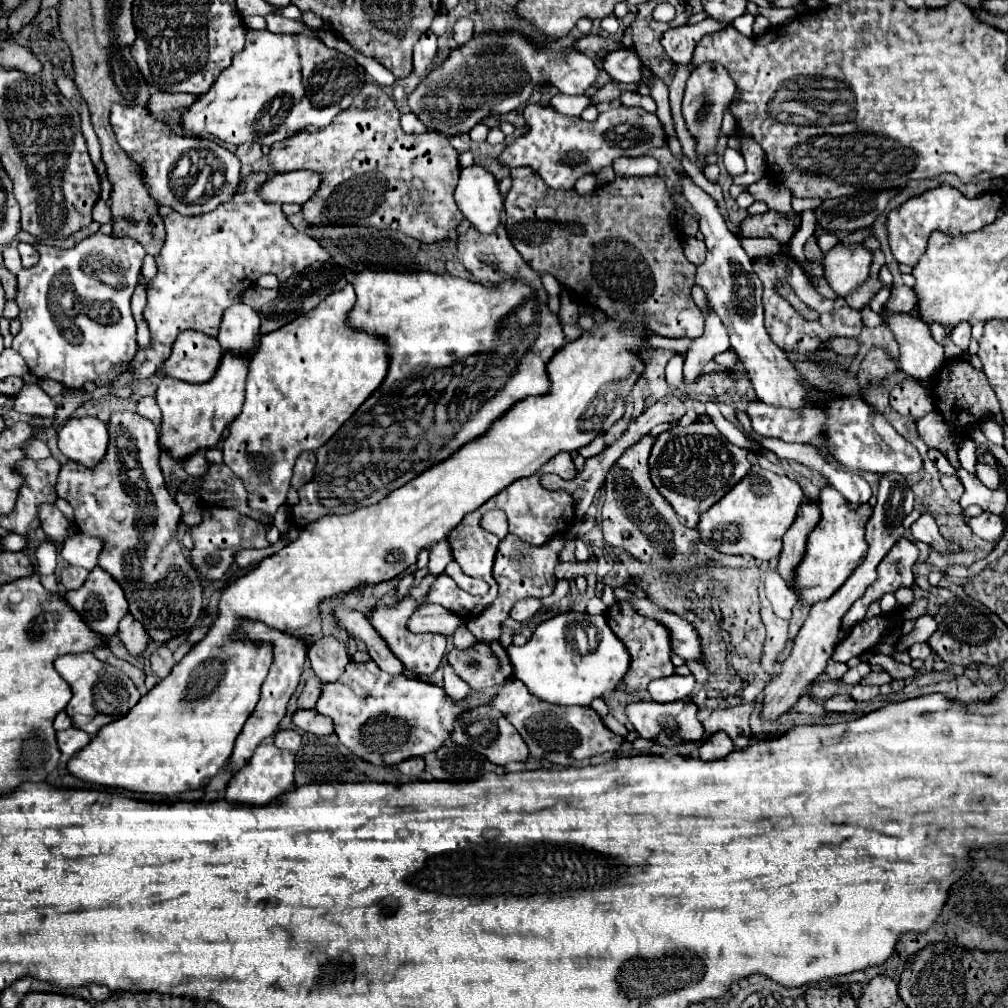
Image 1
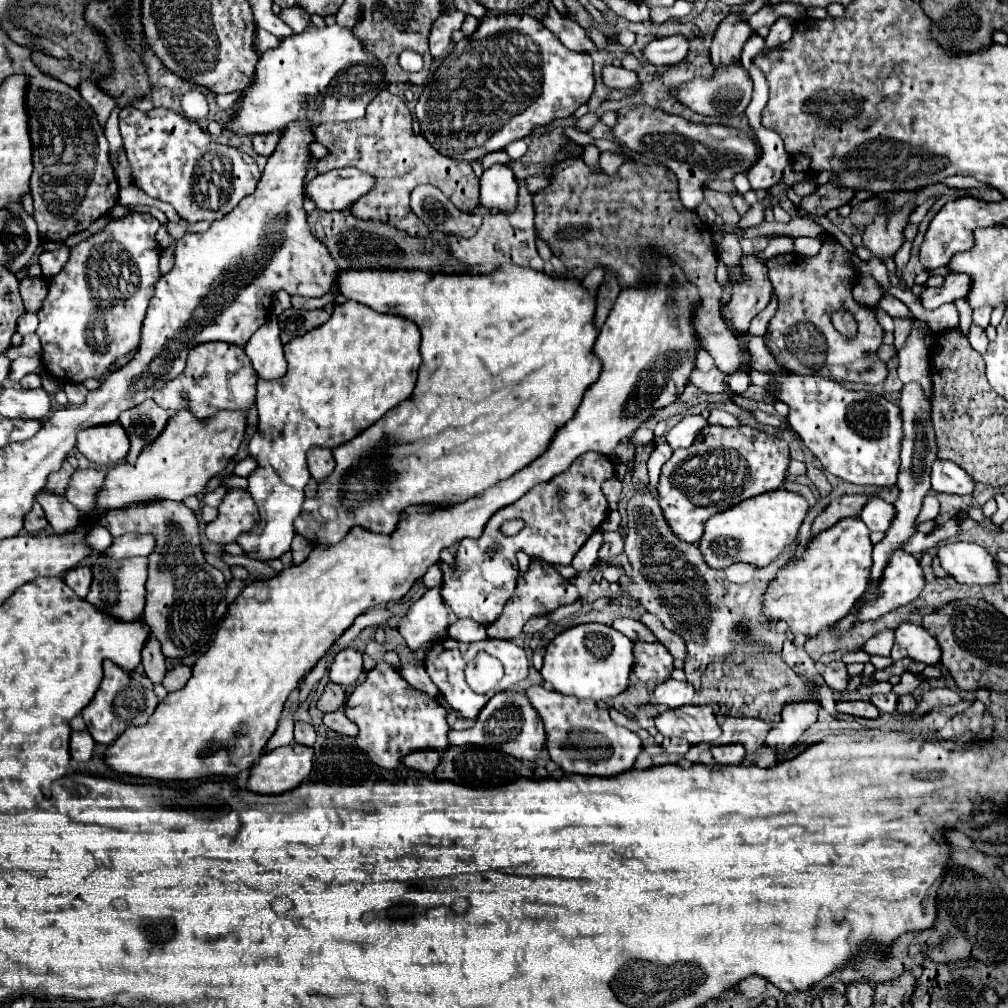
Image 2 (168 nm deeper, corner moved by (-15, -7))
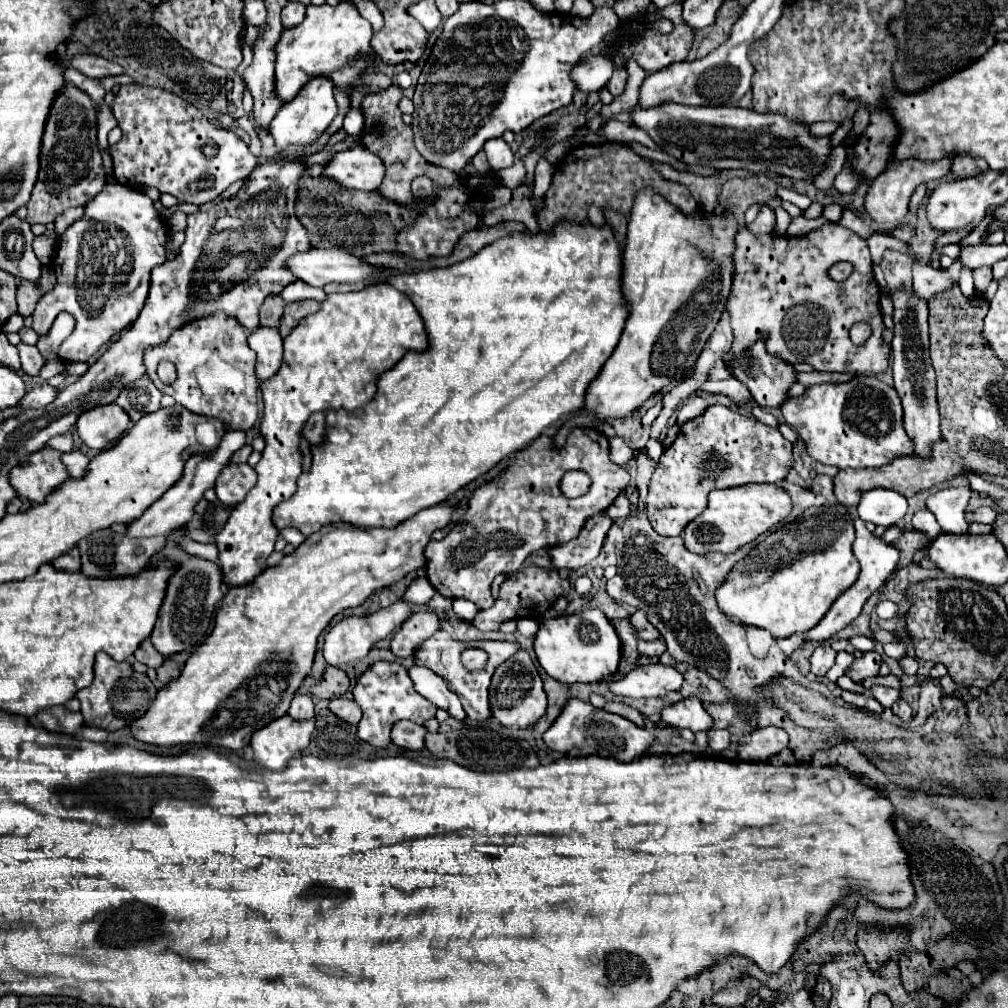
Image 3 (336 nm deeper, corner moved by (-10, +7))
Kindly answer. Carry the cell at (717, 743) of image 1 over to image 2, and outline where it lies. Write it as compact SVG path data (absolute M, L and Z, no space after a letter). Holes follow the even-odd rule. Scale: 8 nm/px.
M719 746L719 748L713 748L713 758L719 764L741 764L743 756L745 756L743 746Z

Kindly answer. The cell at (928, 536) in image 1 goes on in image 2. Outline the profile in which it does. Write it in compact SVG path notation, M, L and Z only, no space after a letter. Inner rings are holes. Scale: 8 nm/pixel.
M953 542L943 544L937 552L943 570L959 584L989 586L999 582L997 560L979 544Z

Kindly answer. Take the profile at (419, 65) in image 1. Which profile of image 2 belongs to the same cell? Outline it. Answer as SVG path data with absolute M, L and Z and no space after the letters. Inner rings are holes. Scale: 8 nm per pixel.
M456 10L453 14L441 14L433 28L431 28L431 36L429 36L429 48L431 48L431 56L433 58L439 58L447 52L449 44L451 44L451 34L453 30L461 28L466 15L460 11Z

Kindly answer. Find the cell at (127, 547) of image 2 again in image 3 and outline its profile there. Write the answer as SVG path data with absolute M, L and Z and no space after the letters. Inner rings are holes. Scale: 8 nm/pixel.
M228 430L218 446L216 452L212 454L196 454L194 458L190 458L184 466L184 476L176 482L176 486L172 486L168 490L168 494L164 494L162 498L158 498L158 502L154 502L154 506L146 508L146 512L142 514L142 518L136 518L134 522L128 524L126 528L126 536L130 538L144 538L144 536L168 536L172 530L176 530L178 526L186 526L190 522L190 518L194 516L194 506L198 504L198 500L204 496L204 492L208 488L214 488L214 482L218 478L218 474L222 472L222 468L228 464L230 456L242 448L246 444L246 434L244 432L236 432L236 430Z

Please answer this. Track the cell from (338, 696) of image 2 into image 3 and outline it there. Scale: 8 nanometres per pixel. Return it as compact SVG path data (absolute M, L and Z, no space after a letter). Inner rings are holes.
M328 666L324 670L324 676L322 680L312 688L312 694L316 694L318 698L338 698L342 696L350 686L350 680L346 676L344 670L340 668L334 668L334 666Z

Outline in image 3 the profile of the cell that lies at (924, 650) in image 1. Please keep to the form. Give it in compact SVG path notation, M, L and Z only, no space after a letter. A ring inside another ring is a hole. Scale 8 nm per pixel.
M898 638L896 642L884 644L884 654L890 656L890 658L896 658L896 660L900 660L902 656L906 656L906 650L908 650L908 644L902 638Z

